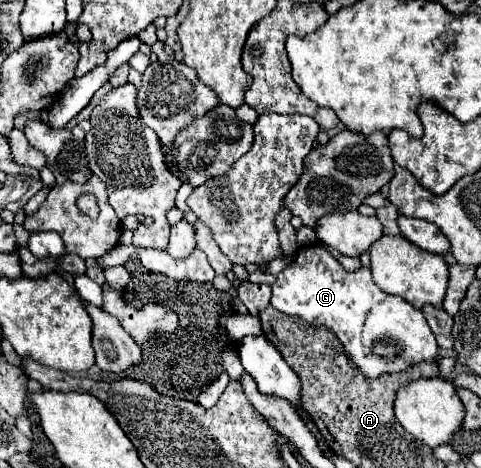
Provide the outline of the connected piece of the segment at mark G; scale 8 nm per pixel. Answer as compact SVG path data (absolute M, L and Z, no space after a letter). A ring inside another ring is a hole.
M306 244L298 248L298 258L276 276L276 282L272 284L272 300L270 304L288 314L288 316L300 316L306 322L314 326L326 326L330 328L340 342L344 344L348 356L356 364L356 368L366 374L366 376L380 376L384 372L400 372L406 370L408 366L420 362L420 360L436 360L438 354L438 344L434 340L434 334L430 332L426 318L422 316L420 310L414 306L406 304L398 296L390 296L382 292L374 280L370 268L358 268L354 272L348 272L342 268L342 264L320 244Z

